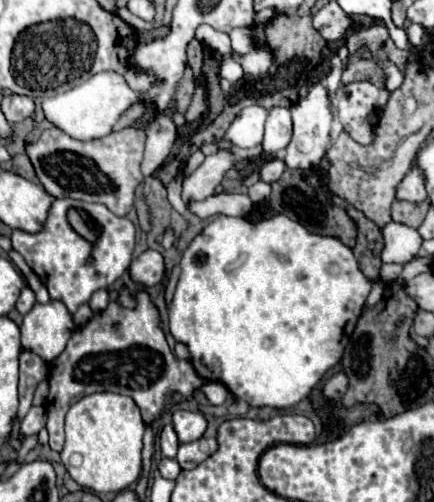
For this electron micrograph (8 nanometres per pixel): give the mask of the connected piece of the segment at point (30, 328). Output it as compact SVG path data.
M50 300L46 304L34 304L34 308L24 316L20 330L22 348L36 352L46 362L52 362L52 358L64 350L76 326L66 306Z

